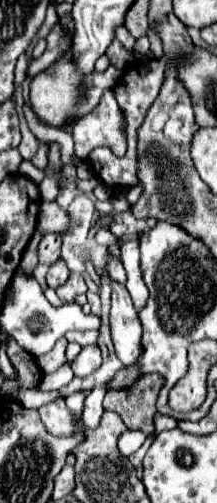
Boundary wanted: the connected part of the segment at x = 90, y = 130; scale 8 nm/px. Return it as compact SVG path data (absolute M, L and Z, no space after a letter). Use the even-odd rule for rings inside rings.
M106 91L100 99L100 105L80 119L74 125L74 151L80 159L86 159L88 153L96 147L110 147L116 155L126 153L126 133L124 133L124 115L112 95Z

